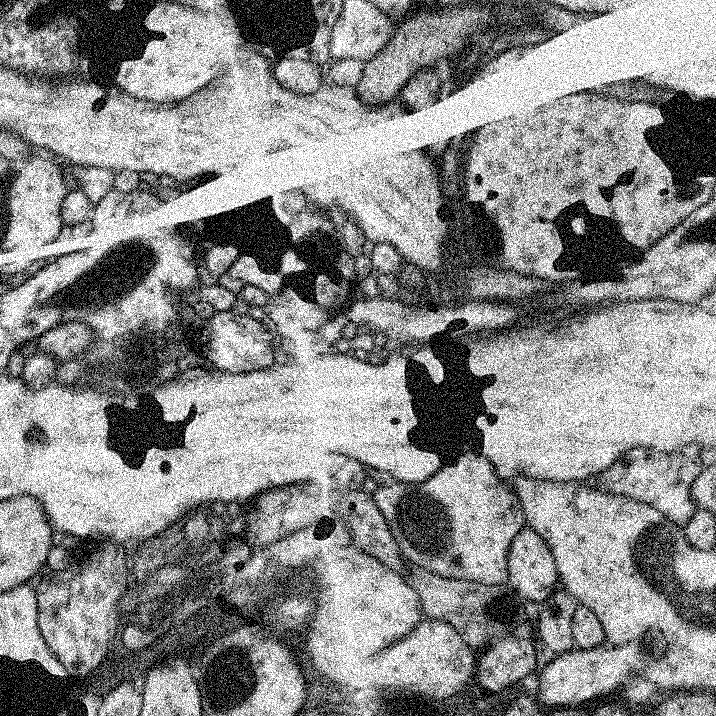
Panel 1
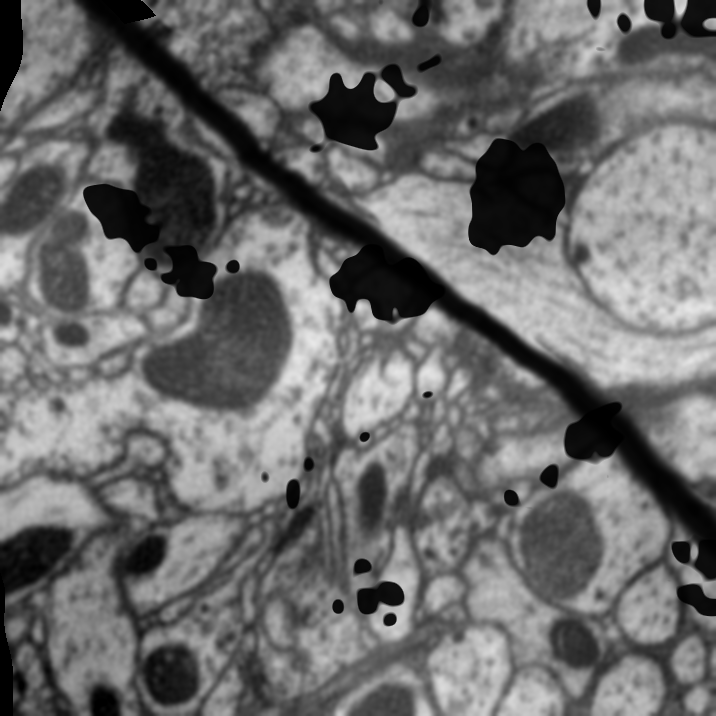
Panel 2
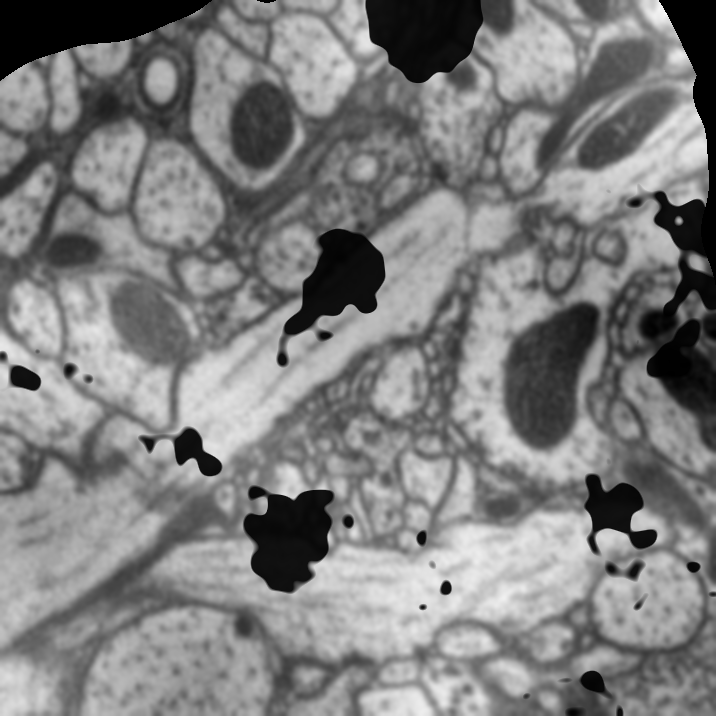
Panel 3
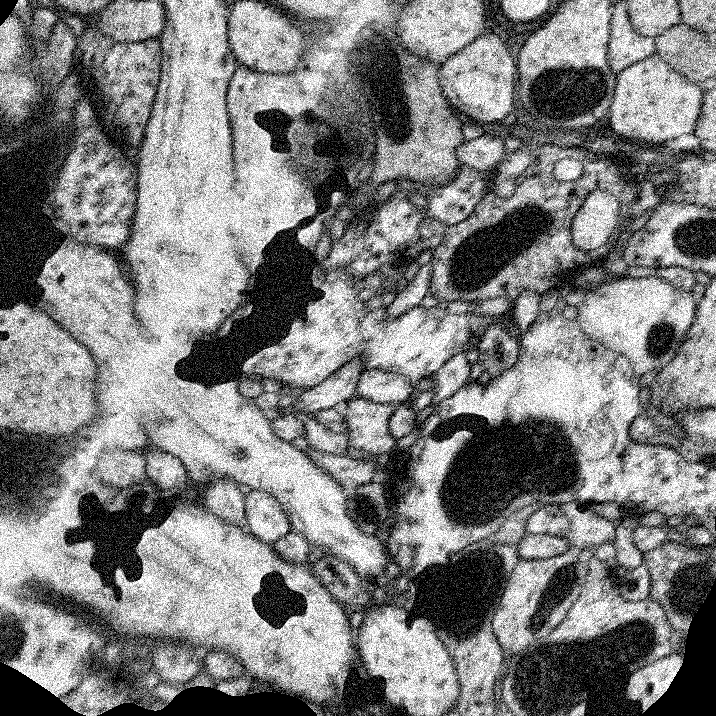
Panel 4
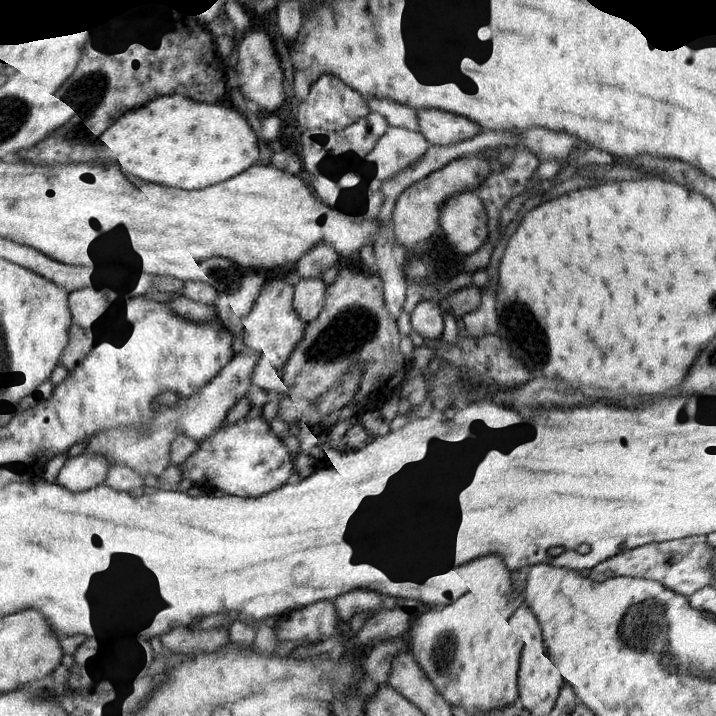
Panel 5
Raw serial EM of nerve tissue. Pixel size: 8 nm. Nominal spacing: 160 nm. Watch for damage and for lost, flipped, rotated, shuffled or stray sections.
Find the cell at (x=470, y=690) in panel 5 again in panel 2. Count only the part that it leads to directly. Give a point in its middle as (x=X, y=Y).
(x=585, y=537)

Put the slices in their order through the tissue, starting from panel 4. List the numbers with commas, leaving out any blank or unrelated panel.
4, 2, 3, 1, 5

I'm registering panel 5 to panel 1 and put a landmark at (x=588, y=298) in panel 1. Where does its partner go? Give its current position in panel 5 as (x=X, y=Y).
(x=622, y=411)

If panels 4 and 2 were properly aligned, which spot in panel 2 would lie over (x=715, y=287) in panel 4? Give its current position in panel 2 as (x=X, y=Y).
(x=139, y=616)

